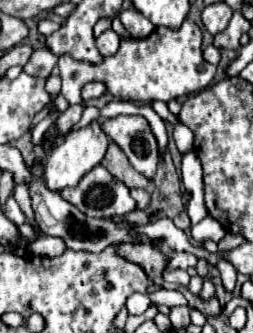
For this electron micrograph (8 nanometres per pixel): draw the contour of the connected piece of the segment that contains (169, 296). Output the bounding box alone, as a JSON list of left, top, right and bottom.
[149,288,189,308]

